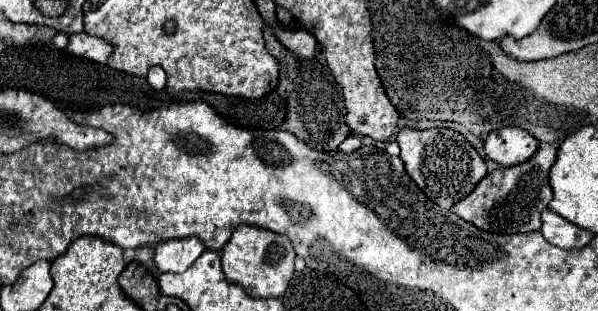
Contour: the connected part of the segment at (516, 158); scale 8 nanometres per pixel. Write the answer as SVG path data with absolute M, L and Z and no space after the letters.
M506 126L490 132L484 140L486 156L500 166L514 166L528 160L536 152L538 140L518 126Z

